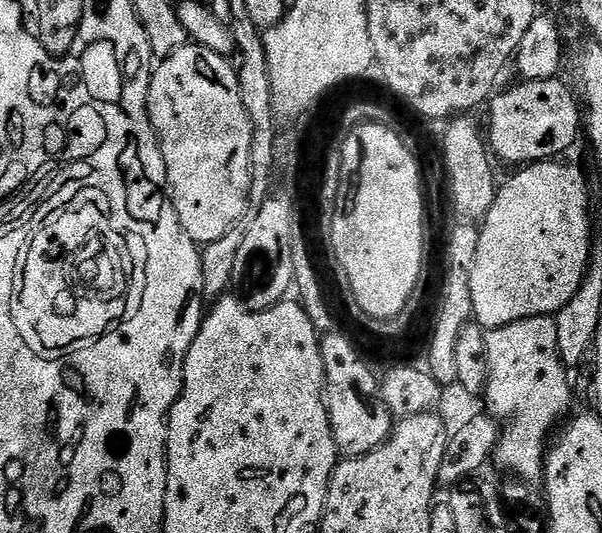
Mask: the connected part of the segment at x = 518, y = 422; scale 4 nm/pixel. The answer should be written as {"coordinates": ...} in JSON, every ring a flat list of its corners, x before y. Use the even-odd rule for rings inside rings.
{"coordinates":[[549,315,525,317,509,325,490,328,484,337,484,359,487,362,487,383,483,387,481,399,487,402,486,414,505,424,500,430,493,452,493,463,503,471,511,471,507,473,520,481,542,480,543,464,549,450,549,436,552,434,551,426,559,422,562,424,568,418,567,410,571,407,571,383,567,380,569,371,559,357,554,318]]}

